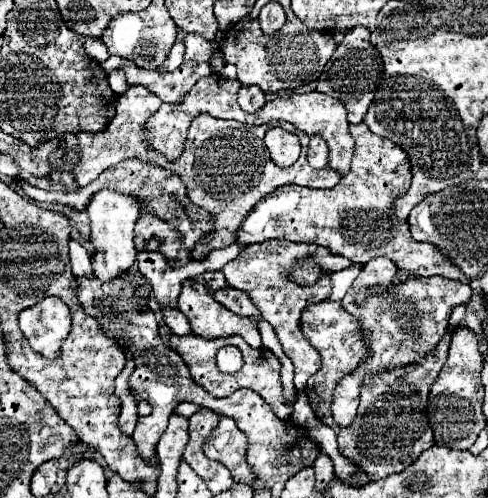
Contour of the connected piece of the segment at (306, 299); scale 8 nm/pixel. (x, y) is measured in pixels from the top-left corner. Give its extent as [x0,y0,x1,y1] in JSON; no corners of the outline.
[222,241,352,391]

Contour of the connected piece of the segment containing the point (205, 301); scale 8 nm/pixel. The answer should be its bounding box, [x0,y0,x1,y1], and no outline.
[178,279,262,349]

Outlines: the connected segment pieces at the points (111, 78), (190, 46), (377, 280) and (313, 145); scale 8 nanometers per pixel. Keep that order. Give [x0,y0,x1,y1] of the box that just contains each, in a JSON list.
[[108,69,128,95],[184,33,218,61],[332,257,472,427],[307,135,328,169]]

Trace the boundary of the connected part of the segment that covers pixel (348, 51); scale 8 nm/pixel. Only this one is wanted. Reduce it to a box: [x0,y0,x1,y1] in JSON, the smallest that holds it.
[316,25,384,123]

